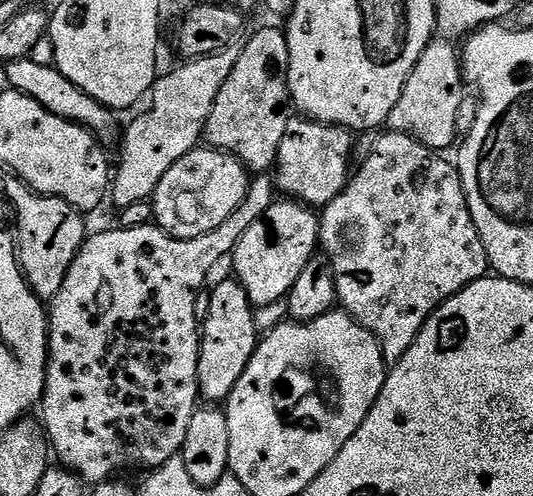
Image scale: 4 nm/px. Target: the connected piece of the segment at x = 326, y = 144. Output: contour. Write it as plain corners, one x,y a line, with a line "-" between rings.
303,115
293,116
286,123
286,135
282,135
276,156
274,180
277,190
285,198
309,207
329,205
350,180
348,164
352,161
352,137
353,134
341,125
324,125

